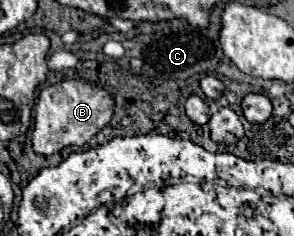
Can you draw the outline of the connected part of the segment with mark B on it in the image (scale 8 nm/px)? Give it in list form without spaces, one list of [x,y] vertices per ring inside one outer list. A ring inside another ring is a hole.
[[[63,80],[39,92],[35,104],[33,150],[37,154],[55,154],[65,146],[83,146],[91,136],[109,124],[113,116],[113,98],[103,90],[83,80]]]

